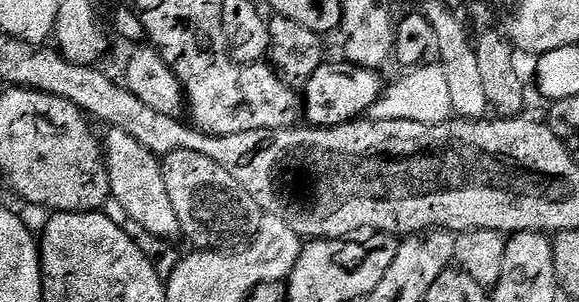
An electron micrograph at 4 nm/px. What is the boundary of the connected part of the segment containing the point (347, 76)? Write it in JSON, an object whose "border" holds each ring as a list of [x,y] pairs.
{"border":[[[326,62],[309,78],[302,89],[302,112],[313,128],[333,128],[349,123],[361,115],[372,101],[384,91],[386,80],[375,68],[364,68],[360,64],[332,64]]]}

